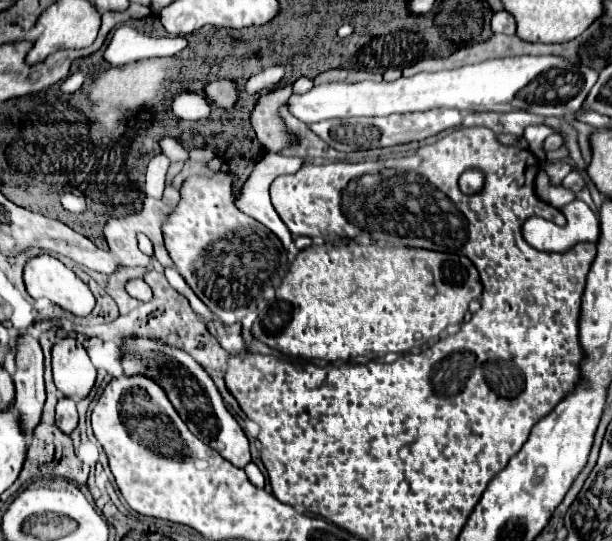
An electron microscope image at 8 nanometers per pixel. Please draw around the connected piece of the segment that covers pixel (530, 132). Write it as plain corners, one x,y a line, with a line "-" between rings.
528,125
526,129
524,129
524,139
528,141
528,143
532,143
530,145
530,151
534,153
534,155
542,155
542,143
544,143
544,139
550,135
550,133
554,133
554,129
550,129
550,127
546,127
546,125

